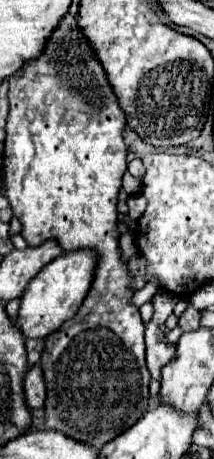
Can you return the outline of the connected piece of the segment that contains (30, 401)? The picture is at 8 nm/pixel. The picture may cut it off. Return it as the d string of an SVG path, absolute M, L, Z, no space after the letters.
M40 364L32 366L24 376L24 394L26 394L26 406L28 408L42 408L46 398L46 386L42 378Z

